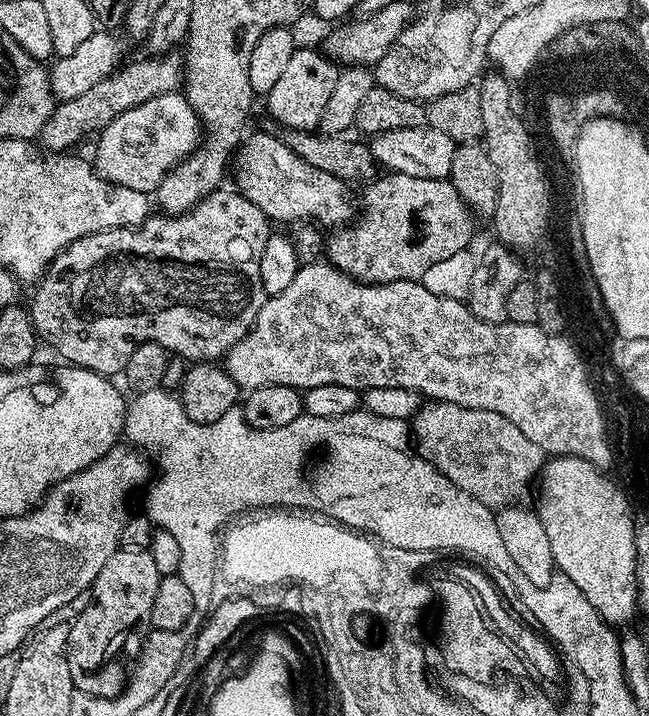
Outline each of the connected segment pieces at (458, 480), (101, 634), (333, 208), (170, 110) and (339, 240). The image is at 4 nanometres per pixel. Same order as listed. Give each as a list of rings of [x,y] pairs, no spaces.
[[[428,402],[410,421],[410,432],[414,437],[414,448],[420,457],[430,462],[440,471],[440,475],[450,478],[458,490],[466,490],[482,506],[499,510],[513,507],[517,502],[524,502],[528,496],[528,487],[541,475],[546,463],[546,454],[510,418],[502,418],[494,410],[474,410],[457,404]]]
[[[121,547],[102,566],[98,578],[92,583],[90,599],[86,610],[78,614],[68,630],[68,665],[70,666],[70,678],[75,691],[85,692],[91,696],[117,696],[126,687],[126,668],[124,672],[124,655],[127,652],[135,653],[138,648],[138,636],[136,631],[143,624],[147,625],[152,619],[154,610],[154,594],[158,594],[158,582],[160,581],[158,566],[154,566],[154,558],[147,550],[142,548]]]
[[[256,132],[245,138],[238,152],[239,148],[234,156],[235,187],[240,195],[265,212],[269,221],[315,222],[321,229],[332,230],[347,225],[353,219],[354,196],[352,200],[348,193],[349,185],[334,178],[334,174],[326,174],[298,158],[298,154],[294,154],[279,135]]]
[[[179,91],[167,92],[156,98],[150,98],[114,118],[100,129],[96,144],[96,160],[94,167],[102,178],[114,182],[118,186],[130,186],[130,190],[138,190],[149,194],[155,193],[156,187],[164,181],[165,176],[192,152],[196,151],[202,136],[202,125],[194,109],[188,105],[188,99]]]
[[[388,172],[379,178],[373,179],[367,185],[368,188],[364,192],[364,197],[359,197],[358,218],[353,219],[347,226],[341,227],[339,230],[333,231],[332,236],[326,240],[326,260],[332,267],[337,268],[340,272],[345,272],[347,276],[353,276],[356,281],[361,284],[389,284],[390,282],[402,282],[403,280],[423,281],[426,270],[430,270],[430,266],[434,266],[437,262],[442,262],[445,258],[450,258],[454,254],[465,251],[469,247],[468,243],[472,240],[472,220],[473,213],[470,211],[464,199],[458,194],[458,190],[454,190],[451,179],[435,180],[434,178],[410,178],[410,174],[398,174],[397,172]]]

